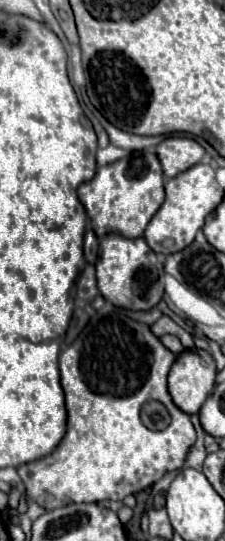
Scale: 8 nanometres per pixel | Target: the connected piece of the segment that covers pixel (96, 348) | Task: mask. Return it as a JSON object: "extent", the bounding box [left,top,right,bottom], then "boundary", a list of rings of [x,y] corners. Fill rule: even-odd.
{"extent":[17,311,197,509],"boundary":[[[119,311],[91,317],[79,337],[59,355],[61,387],[65,391],[67,415],[71,415],[71,423],[67,419],[67,433],[51,455],[17,469],[25,483],[27,497],[35,499],[45,509],[55,509],[55,503],[97,503],[103,499],[123,501],[127,495],[151,487],[165,473],[179,471],[189,449],[195,445],[197,433],[189,421],[191,415],[181,411],[167,391],[167,373],[173,361],[175,355],[161,345],[159,337],[151,333],[147,323],[135,321]],[[151,399],[161,401],[171,413],[171,425],[163,431],[151,431],[141,423],[139,409]]]}

